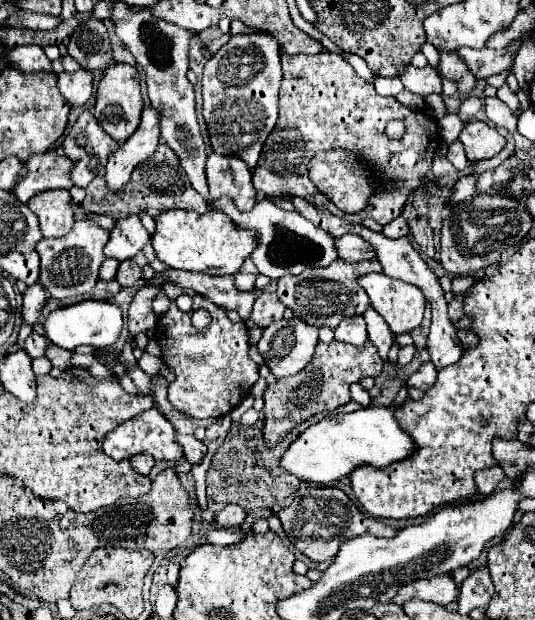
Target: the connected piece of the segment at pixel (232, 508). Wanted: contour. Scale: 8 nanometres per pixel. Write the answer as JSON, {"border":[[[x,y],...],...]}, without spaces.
{"border":[[[229,505],[229,507],[223,507],[217,515],[215,515],[215,521],[219,527],[239,527],[245,519],[245,511],[237,505]]]}

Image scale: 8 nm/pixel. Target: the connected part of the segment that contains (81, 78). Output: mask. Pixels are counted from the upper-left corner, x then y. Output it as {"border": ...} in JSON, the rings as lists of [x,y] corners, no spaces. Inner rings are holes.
{"border":[[[79,69],[77,73],[59,73],[57,81],[59,93],[73,105],[85,105],[93,93],[93,75],[89,71]]]}

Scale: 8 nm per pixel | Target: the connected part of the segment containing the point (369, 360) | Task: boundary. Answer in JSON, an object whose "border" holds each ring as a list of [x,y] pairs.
{"border":[[[367,341],[363,347],[349,347],[347,343],[319,343],[315,349],[315,357],[311,359],[305,371],[279,379],[271,383],[263,395],[265,399],[265,425],[263,435],[267,445],[279,443],[287,431],[291,431],[297,423],[305,421],[307,417],[321,413],[321,411],[335,411],[339,405],[345,405],[349,395],[349,385],[359,381],[361,377],[377,377],[381,373],[381,357],[377,347]]]}

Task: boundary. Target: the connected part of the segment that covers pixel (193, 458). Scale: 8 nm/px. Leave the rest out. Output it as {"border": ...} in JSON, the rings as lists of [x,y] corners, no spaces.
{"border":[[[177,434],[175,441],[183,445],[185,457],[187,457],[187,461],[189,461],[191,465],[201,463],[201,459],[203,459],[203,455],[205,455],[205,451],[207,451],[207,447],[205,447],[201,441],[197,441],[197,439],[190,434]]]}

